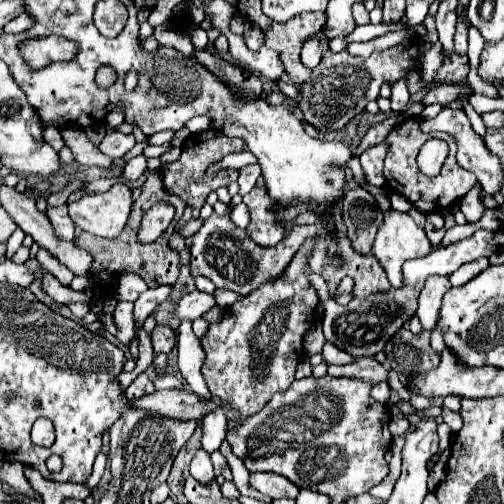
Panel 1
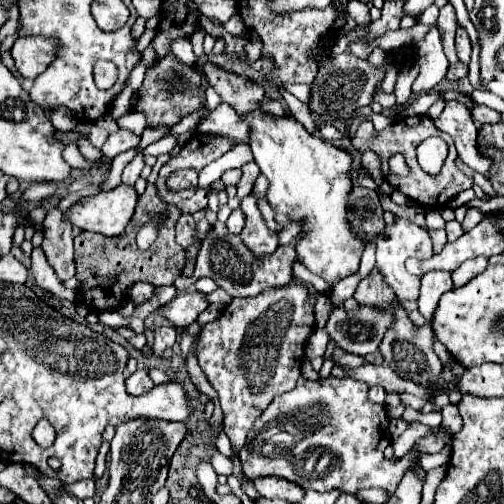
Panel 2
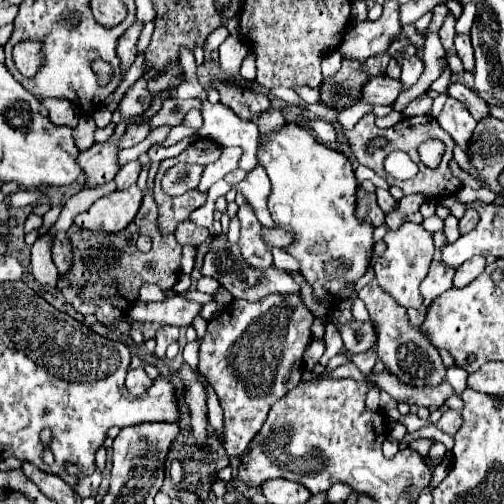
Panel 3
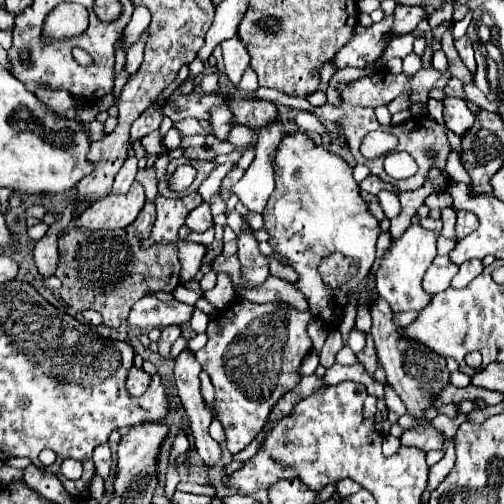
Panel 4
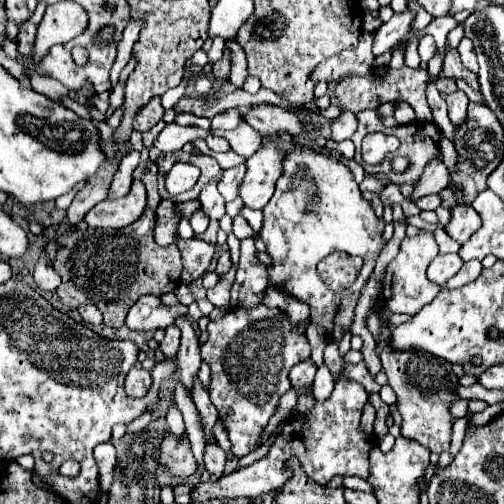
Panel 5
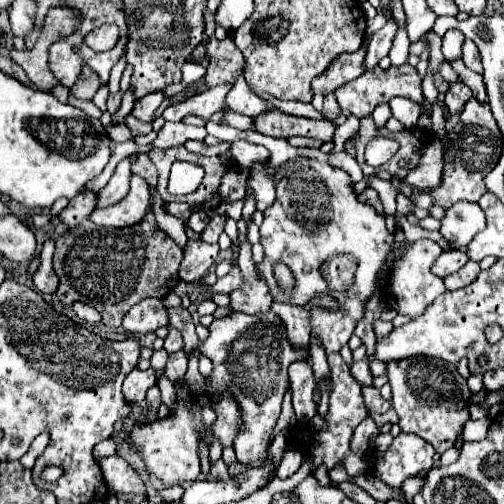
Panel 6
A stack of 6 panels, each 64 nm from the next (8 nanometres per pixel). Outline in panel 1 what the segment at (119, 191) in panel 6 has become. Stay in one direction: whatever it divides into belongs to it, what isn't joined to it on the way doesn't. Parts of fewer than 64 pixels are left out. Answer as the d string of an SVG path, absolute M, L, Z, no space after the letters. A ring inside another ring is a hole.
M140 154L140 156L132 158L130 162L126 162L126 166L124 166L124 178L126 180L138 180L144 174L146 168L148 168L146 166L146 158Z

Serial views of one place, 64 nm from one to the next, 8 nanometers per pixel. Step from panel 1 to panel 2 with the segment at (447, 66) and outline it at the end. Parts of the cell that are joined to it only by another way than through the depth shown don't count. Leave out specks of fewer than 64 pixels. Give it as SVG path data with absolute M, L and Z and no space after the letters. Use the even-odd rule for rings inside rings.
M458 62L458 64L450 64L448 66L448 72L446 72L446 80L460 80L468 76L468 66L464 62Z

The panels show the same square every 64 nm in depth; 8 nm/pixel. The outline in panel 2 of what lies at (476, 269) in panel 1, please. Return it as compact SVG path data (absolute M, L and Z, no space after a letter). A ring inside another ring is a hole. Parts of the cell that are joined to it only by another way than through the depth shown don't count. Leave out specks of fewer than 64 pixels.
M478 256L478 258L472 258L472 260L466 260L460 268L456 268L452 272L452 280L454 280L454 286L462 286L462 284L468 284L474 276L478 276L480 272L484 272L488 266L488 258L486 256Z

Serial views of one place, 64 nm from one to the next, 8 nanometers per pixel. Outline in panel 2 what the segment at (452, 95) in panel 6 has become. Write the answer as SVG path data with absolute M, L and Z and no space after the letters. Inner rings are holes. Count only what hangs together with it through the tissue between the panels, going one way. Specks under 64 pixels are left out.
M454 100L446 102L442 114L434 120L434 124L436 124L438 130L448 132L452 136L452 140L456 144L458 157L466 166L470 166L472 170L490 178L492 160L488 160L486 156L482 156L478 152L478 146L476 146L478 130L474 128L470 110L464 104L454 102Z

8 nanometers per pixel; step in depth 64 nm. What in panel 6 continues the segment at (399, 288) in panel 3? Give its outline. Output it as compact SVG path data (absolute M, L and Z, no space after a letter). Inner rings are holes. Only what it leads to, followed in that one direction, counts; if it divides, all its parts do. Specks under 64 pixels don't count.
M418 240L418 242L406 244L406 250L402 258L396 260L388 282L388 306L392 310L396 310L398 314L406 314L410 318L418 318L426 310L426 306L430 306L440 294L446 292L442 278L430 272L430 266L440 254L442 254L442 248L432 240Z

